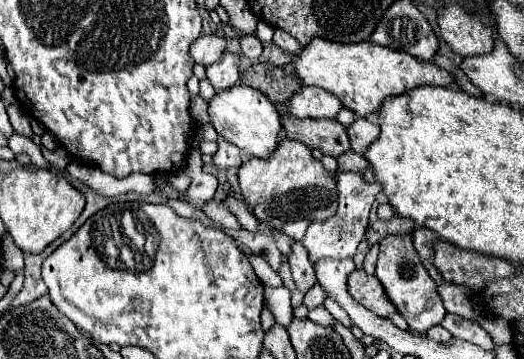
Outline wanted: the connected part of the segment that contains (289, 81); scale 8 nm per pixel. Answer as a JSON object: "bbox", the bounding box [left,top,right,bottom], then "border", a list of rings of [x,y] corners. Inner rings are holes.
{"bbox":[242,63,300,103],"border":[[[256,63],[244,75],[242,83],[264,93],[272,103],[286,103],[300,91],[300,81],[296,75],[282,67],[274,67],[270,63]]]}

